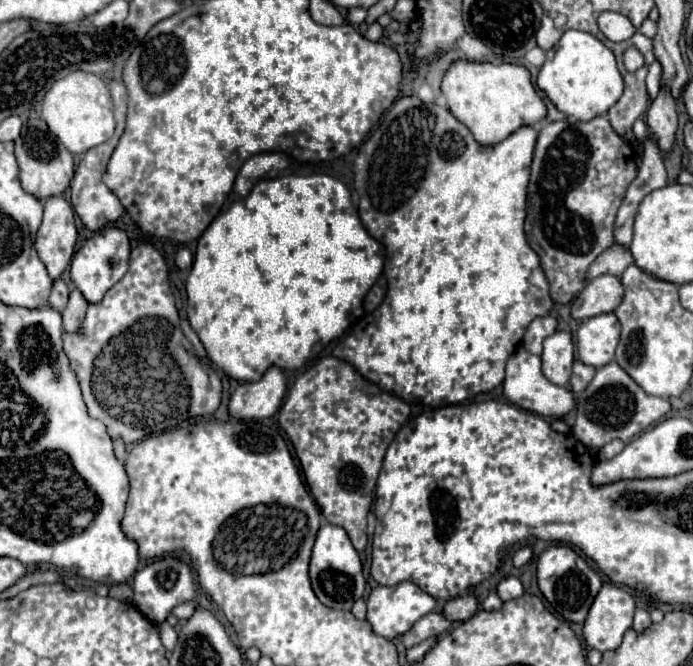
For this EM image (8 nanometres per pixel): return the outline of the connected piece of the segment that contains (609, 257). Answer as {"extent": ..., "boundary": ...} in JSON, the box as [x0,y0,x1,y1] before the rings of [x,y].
{"extent":[584,245,632,281],"boundary":[[[614,245],[608,251],[604,251],[602,255],[598,255],[596,263],[592,263],[592,267],[588,267],[588,275],[584,279],[590,281],[590,279],[596,279],[598,275],[604,275],[604,273],[620,277],[630,263],[632,263],[630,251],[622,249],[620,245]]]}

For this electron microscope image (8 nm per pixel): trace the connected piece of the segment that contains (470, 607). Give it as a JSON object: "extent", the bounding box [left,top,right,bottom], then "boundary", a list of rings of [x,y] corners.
{"extent":[442,595,480,623],"boundary":[[[462,595],[462,597],[454,597],[450,601],[446,601],[442,605],[442,615],[452,621],[452,623],[458,623],[458,621],[466,621],[470,619],[476,611],[478,611],[480,603],[474,595]]]}

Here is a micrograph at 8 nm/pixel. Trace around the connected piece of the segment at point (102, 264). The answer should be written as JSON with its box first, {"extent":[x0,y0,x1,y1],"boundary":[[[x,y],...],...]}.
{"extent":[70,227,130,303],"boundary":[[[106,227],[94,237],[90,237],[74,255],[72,265],[70,265],[70,277],[72,283],[82,291],[88,303],[98,303],[104,293],[118,283],[124,273],[128,271],[128,257],[130,257],[130,241],[126,233],[118,227]]]}

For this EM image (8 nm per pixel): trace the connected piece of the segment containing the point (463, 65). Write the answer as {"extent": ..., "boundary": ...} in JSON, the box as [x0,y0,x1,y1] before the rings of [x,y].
{"extent":[442,61,548,145],"boundary":[[[456,61],[442,79],[442,93],[452,115],[470,129],[480,145],[502,143],[516,129],[544,121],[548,113],[544,101],[534,91],[528,69],[522,65]]]}

